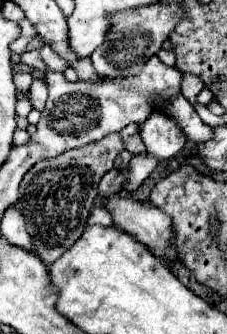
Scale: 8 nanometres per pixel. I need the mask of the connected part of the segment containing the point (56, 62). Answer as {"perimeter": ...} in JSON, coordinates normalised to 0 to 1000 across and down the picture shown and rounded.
{"perimeter":[[[198,132],[172,156],[181,156],[181,174],[198,180],[198,192],[216,198],[216,210],[242,210],[242,216],[286,216],[286,210],[295,210],[295,186],[278,186],[278,180],[225,150],[225,138]]]}

